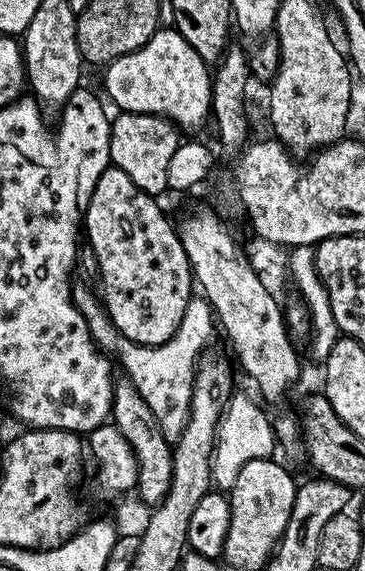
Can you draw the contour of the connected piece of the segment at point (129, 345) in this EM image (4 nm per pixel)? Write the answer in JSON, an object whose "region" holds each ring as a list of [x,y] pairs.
{"region":[[[202,296],[191,297],[188,308],[184,312],[184,320],[180,320],[180,328],[164,344],[145,346],[132,340],[119,337],[114,350],[122,360],[125,375],[130,383],[144,396],[148,408],[152,408],[152,416],[160,424],[166,441],[173,444],[184,432],[186,422],[190,419],[190,401],[194,387],[194,371],[200,355],[207,349],[210,337],[216,332],[216,317],[210,304]]]}

